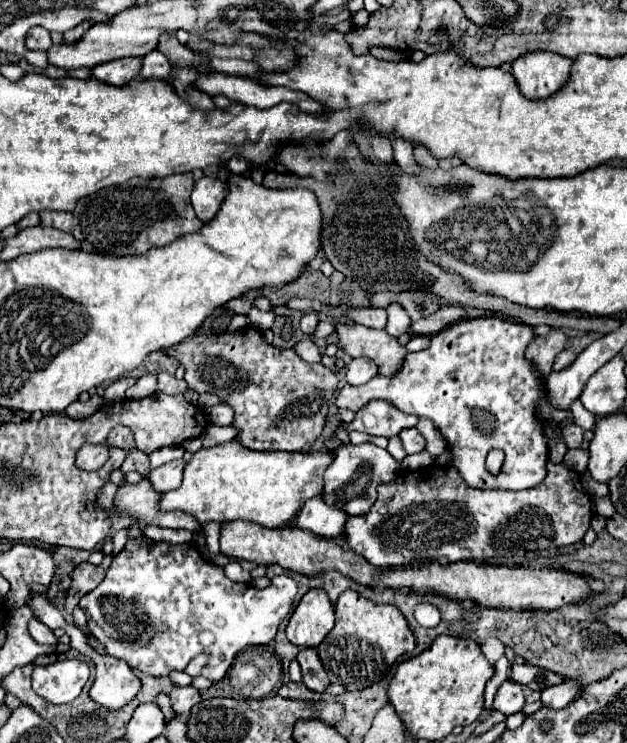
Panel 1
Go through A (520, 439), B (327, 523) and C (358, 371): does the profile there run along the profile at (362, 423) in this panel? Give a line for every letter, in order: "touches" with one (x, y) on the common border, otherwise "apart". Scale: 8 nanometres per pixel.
A: touches (388, 402)
B: apart
C: apart

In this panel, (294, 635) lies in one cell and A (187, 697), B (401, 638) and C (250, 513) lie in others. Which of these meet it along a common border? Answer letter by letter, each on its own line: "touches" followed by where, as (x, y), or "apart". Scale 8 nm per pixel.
A: apart
B: touches (332, 627)
C: apart

